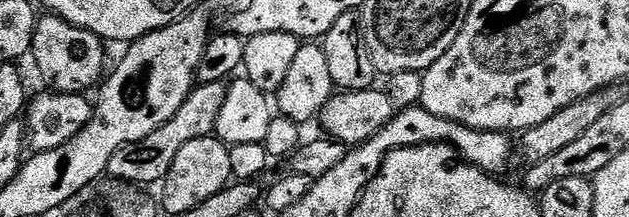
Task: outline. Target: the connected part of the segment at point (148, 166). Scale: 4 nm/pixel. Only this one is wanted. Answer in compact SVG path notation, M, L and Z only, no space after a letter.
M216 81L210 85L198 84L196 88L197 90L182 105L180 102L174 117L167 123L163 123L163 127L159 127L154 133L147 135L147 139L143 139L139 143L128 145L127 147L119 147L119 151L115 151L115 155L111 155L108 172L110 178L114 177L117 181L130 181L133 185L149 185L152 181L157 181L156 183L164 182L167 171L171 167L179 147L183 147L183 143L191 143L191 139L203 139L214 132L219 111L223 111L223 99L227 88L226 82Z

